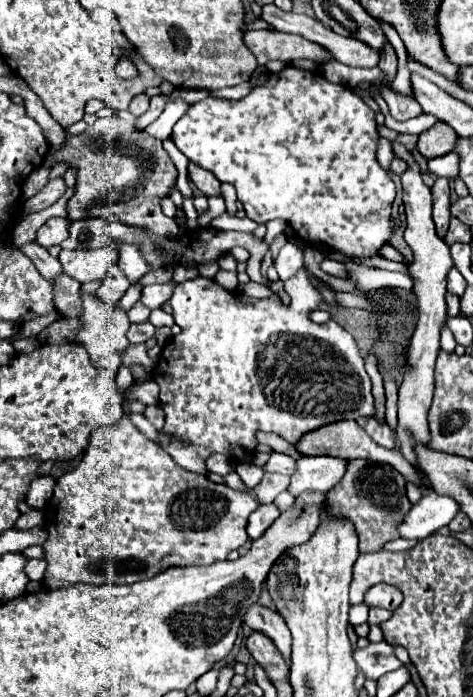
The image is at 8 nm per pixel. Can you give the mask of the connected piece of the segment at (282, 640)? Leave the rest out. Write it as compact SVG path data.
M253 604L247 610L247 616L243 620L249 628L267 634L277 644L283 658L287 662L291 660L291 632L289 632L283 616L279 616L279 612L275 612L271 608L265 608L261 604Z

